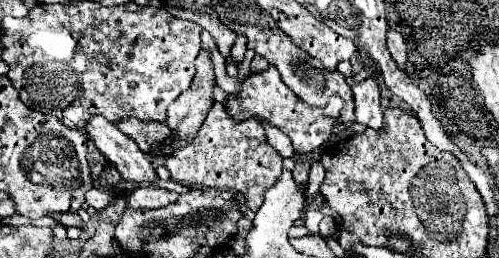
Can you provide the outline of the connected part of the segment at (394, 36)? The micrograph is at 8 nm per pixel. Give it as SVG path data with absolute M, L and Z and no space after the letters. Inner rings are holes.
M393 28L387 30L387 48L389 48L393 60L397 62L397 66L399 66L399 68L405 68L405 62L407 62L405 40L403 40L403 36L401 36L397 30L393 30Z

